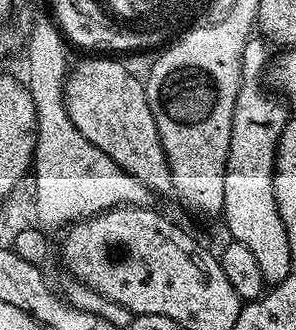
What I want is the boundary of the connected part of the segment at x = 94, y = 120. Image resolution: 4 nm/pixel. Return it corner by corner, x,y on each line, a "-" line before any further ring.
87,56
85,58
87,59
72,67
73,72
66,84
65,81
63,84
65,108
71,116
71,122
75,124
75,128
87,127
91,141
103,153
111,156
111,160
115,160
117,166
140,180
150,192
154,195
165,193
168,195
173,189
171,172
167,163
162,160
159,132
155,128
155,120
147,104
142,79
137,78
123,63
117,61
120,59
111,56

